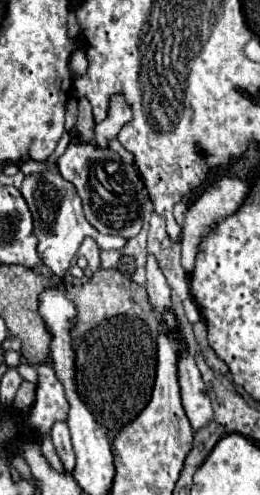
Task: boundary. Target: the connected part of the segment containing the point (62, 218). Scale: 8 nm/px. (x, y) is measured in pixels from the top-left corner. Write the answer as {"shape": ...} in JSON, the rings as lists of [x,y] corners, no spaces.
{"shape":[[[49,169],[43,173],[27,175],[21,183],[21,193],[23,193],[23,197],[33,213],[33,219],[35,219],[35,233],[39,237],[37,251],[39,251],[41,259],[45,261],[45,267],[49,267],[59,279],[65,279],[65,275],[69,271],[69,261],[73,259],[81,241],[87,235],[94,235],[98,247],[105,250],[119,250],[127,243],[125,237],[104,235],[93,231],[93,227],[89,227],[89,221],[83,215],[81,197],[77,195],[75,185],[71,181],[63,179],[59,171]]]}

